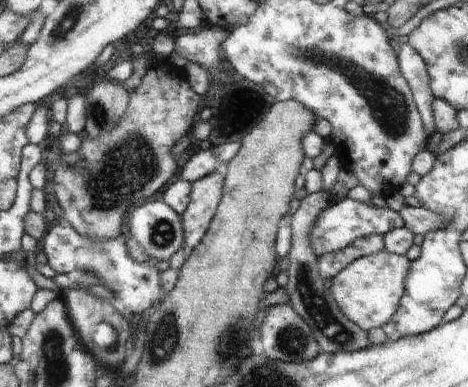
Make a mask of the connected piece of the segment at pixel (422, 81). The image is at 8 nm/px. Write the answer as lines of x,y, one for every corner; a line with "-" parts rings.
400,41
398,51
400,52
401,74
412,87
424,128
428,134
433,134
436,131
435,115
432,108
435,97
432,95
428,69
419,53
414,51
406,41

